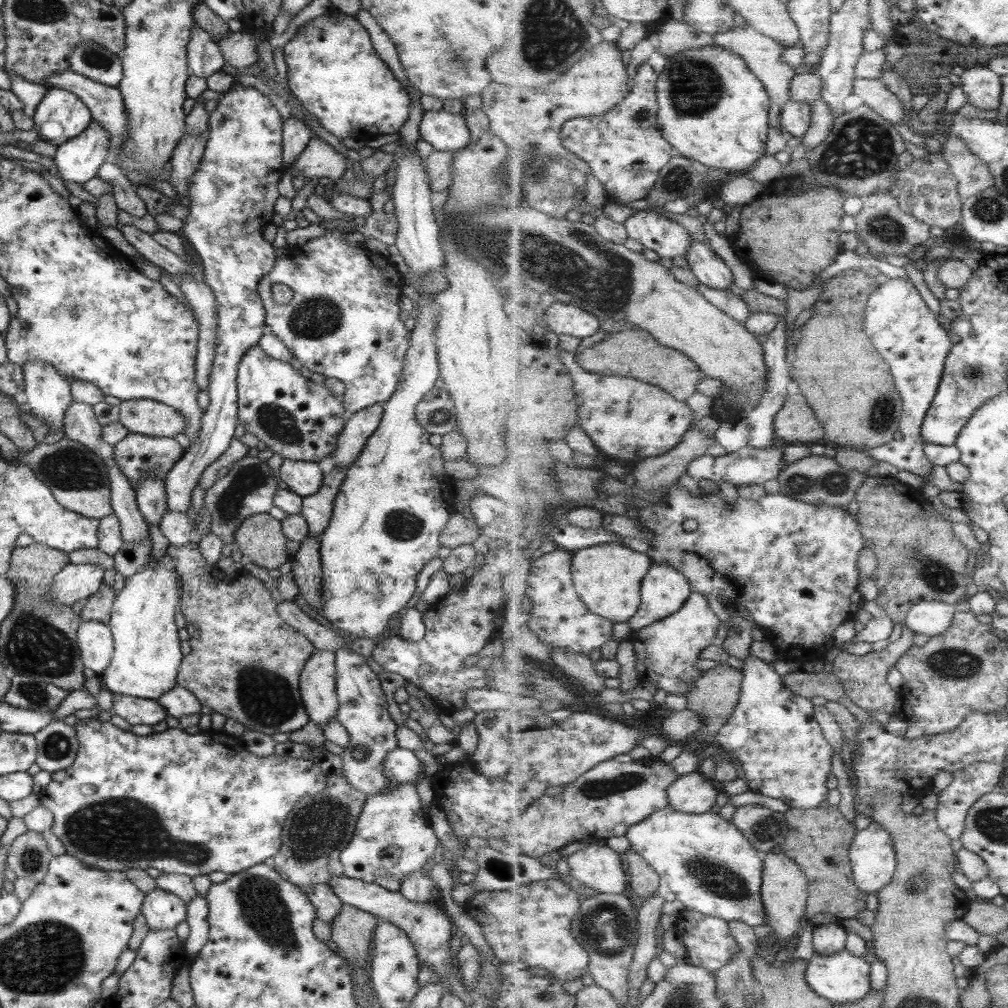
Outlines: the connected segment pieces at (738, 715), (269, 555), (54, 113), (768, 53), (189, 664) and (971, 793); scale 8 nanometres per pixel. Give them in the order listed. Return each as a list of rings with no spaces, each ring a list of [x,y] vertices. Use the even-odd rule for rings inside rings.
[[[749,655],[741,662],[744,672],[741,700],[731,719],[716,734],[720,748],[730,754],[742,771],[742,778],[757,794],[779,798],[791,808],[817,808],[829,796],[827,778],[831,774],[833,750],[827,742],[827,737],[823,736],[821,725],[815,720],[811,700],[789,692],[783,678],[780,678],[769,662],[755,655]]]
[[[268,512],[246,516],[233,532],[232,539],[245,560],[267,570],[277,569],[290,560],[286,551],[288,540],[283,536],[280,520]]]
[[[60,88],[46,89],[42,100],[37,103],[32,114],[33,127],[37,130],[42,122],[53,120],[63,128],[62,134],[50,144],[60,145],[75,138],[90,123],[88,108],[71,92]]]
[[[746,23],[746,27],[735,27],[731,32],[719,32],[714,34],[714,37],[717,45],[734,53],[739,53],[747,61],[749,68],[752,69],[759,80],[763,81],[765,88],[768,89],[771,100],[784,103],[792,99],[790,84],[793,77],[799,74],[801,69],[794,68],[782,59],[783,53],[787,49],[786,44],[761,34],[748,23]]]
[[[190,541],[178,547],[168,545],[165,552],[182,584],[180,611],[191,647],[189,654],[181,658],[175,685],[185,687],[213,713],[240,722],[247,731],[272,735],[301,728],[308,717],[298,691],[299,672],[315,649],[305,637],[283,622],[276,611],[275,601],[271,599],[270,589],[243,569],[224,573],[210,565],[198,551],[198,545]]]
[[[977,762],[969,767],[953,774],[953,780],[947,788],[943,789],[938,796],[936,807],[937,822],[944,829],[945,834],[951,840],[961,840],[966,827],[966,818],[969,809],[983,796],[999,791],[1001,788],[1001,776],[1003,776],[1003,766],[1006,763],[996,764],[995,762]]]

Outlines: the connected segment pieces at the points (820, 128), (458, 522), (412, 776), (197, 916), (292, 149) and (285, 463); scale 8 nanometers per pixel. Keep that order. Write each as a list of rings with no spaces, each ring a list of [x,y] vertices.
[[[822,98],[808,103],[812,106],[812,123],[801,142],[806,151],[813,150],[825,142],[836,119],[832,108]]]
[[[452,511],[446,525],[441,529],[438,543],[449,549],[467,544],[480,545],[480,530],[474,521],[465,519],[458,512]]]
[[[395,747],[385,753],[382,767],[383,777],[392,785],[403,784],[403,782],[416,783],[427,773],[427,770],[413,755],[413,751],[400,747]]]
[[[195,895],[185,908],[184,920],[188,924],[188,937],[185,939],[182,948],[187,956],[197,954],[202,946],[205,946],[208,939],[208,909],[205,899],[200,895]]]
[[[290,116],[282,121],[281,167],[285,168],[295,161],[311,140],[312,133],[303,121]]]
[[[282,459],[278,476],[289,490],[303,498],[317,492],[321,486],[323,474],[317,463]]]

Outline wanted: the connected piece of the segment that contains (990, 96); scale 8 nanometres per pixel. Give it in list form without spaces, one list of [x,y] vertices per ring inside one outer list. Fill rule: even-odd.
[[[969,67],[959,76],[969,104],[981,110],[999,109],[1002,103],[1002,76],[987,67]]]

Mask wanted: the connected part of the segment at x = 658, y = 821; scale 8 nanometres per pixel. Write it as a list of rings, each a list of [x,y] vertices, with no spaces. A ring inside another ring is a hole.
[[[669,806],[630,826],[626,838],[631,846],[660,874],[665,889],[674,893],[685,908],[709,916],[718,916],[728,922],[743,922],[749,926],[768,924],[762,897],[762,883],[764,882],[762,852],[731,820],[726,820],[718,813],[711,811],[688,813]]]

